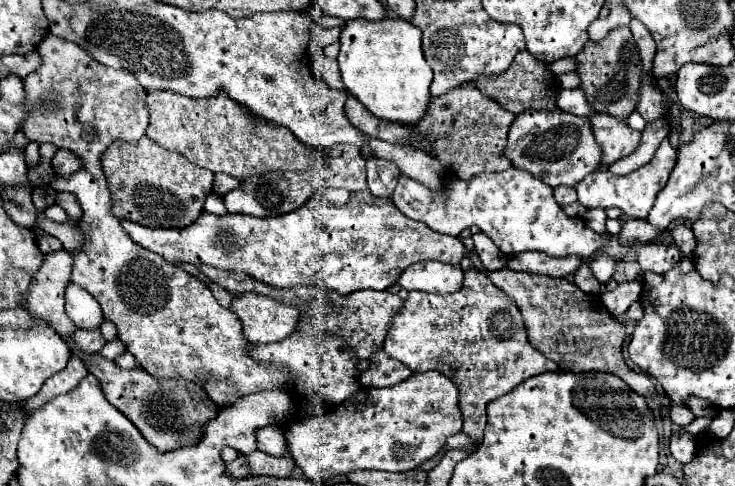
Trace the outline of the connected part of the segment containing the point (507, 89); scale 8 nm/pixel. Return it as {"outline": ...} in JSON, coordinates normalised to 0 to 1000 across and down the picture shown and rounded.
{"outline":[[[710,105],[707,113],[702,113],[702,121],[699,121],[697,138],[691,138],[691,146],[686,146],[680,154],[650,158],[642,167],[642,175],[648,183],[653,183],[659,195],[664,195],[667,204],[672,204],[678,216],[683,216],[686,224],[697,228],[699,237],[716,228],[716,224],[751,228],[751,224],[756,224],[756,204],[759,204],[759,191],[765,187],[762,163],[746,142],[746,130],[729,121],[718,105]]]}

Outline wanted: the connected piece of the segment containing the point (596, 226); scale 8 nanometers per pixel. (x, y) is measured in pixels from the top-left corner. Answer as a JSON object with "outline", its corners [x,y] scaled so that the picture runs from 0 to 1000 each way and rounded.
{"outline":[[[816,426],[800,430],[797,442],[795,442],[795,451],[800,455],[800,463],[803,463],[814,484],[819,484],[819,479],[824,475],[824,467],[822,467],[822,459],[824,459],[824,438],[822,438],[822,430],[816,430]]]}

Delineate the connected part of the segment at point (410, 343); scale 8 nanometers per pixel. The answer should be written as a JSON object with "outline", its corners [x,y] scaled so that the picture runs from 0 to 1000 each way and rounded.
{"outline":[[[637,553],[631,562],[631,586],[620,603],[593,607],[576,599],[558,599],[547,636],[533,656],[533,669],[522,702],[522,722],[533,739],[547,743],[561,767],[601,763],[610,780],[615,780],[615,788],[623,796],[623,809],[626,809],[626,846],[631,858],[629,887],[642,903],[645,920],[656,912],[653,903],[661,874],[661,833],[667,825],[688,813],[702,792],[707,792],[710,784],[727,772],[759,763],[759,751],[754,743],[743,739],[735,722],[729,722],[721,710],[710,648],[702,623],[691,607],[686,607],[686,599],[680,599],[667,574],[661,574],[656,558],[648,558],[648,553]]]}

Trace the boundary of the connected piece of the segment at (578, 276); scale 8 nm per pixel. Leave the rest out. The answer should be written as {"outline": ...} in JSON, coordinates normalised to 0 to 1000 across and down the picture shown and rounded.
{"outline":[[[792,541],[786,549],[786,558],[781,562],[781,582],[795,599],[795,603],[808,603],[814,607],[816,603],[816,582],[811,578],[811,570],[805,566],[803,549],[797,541]]]}

